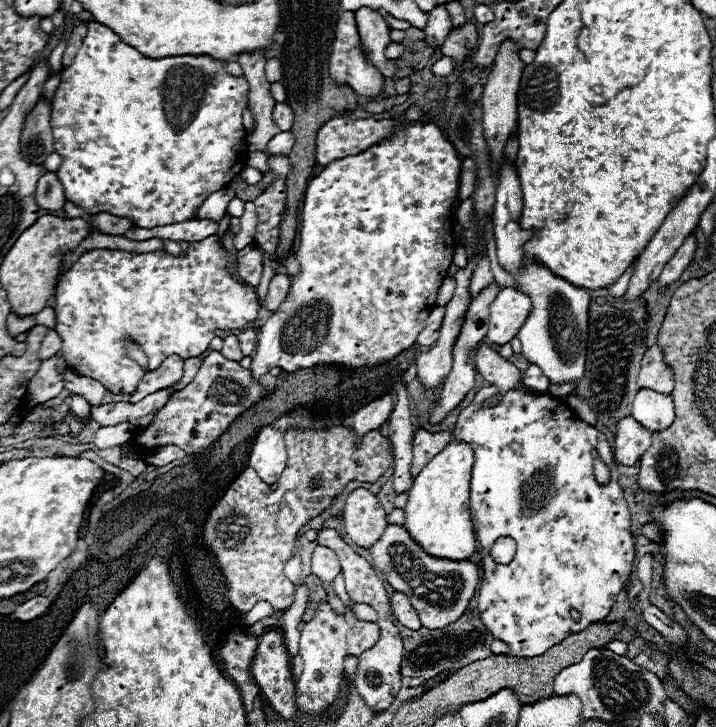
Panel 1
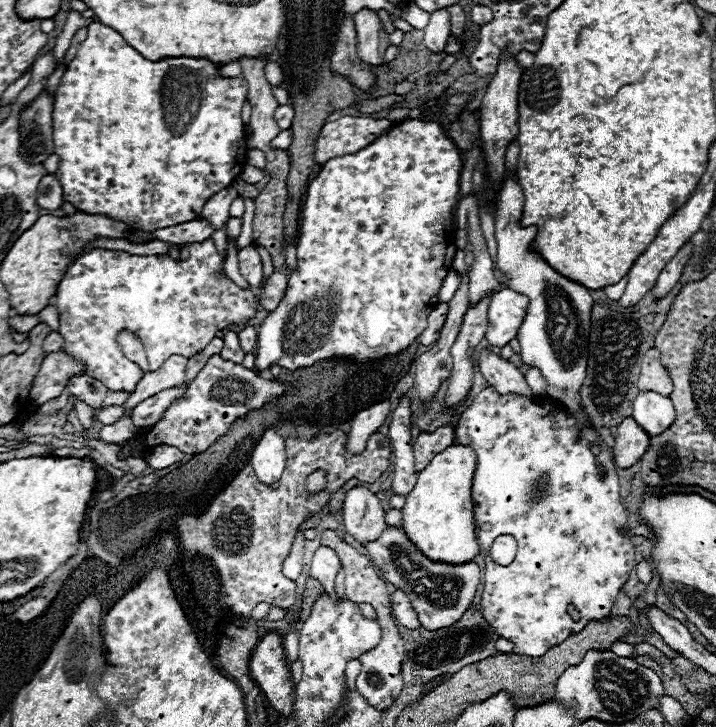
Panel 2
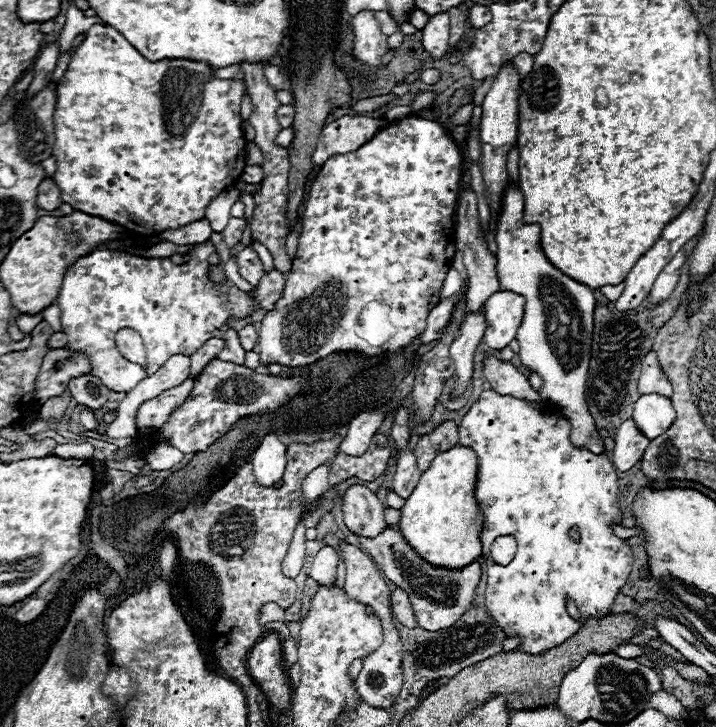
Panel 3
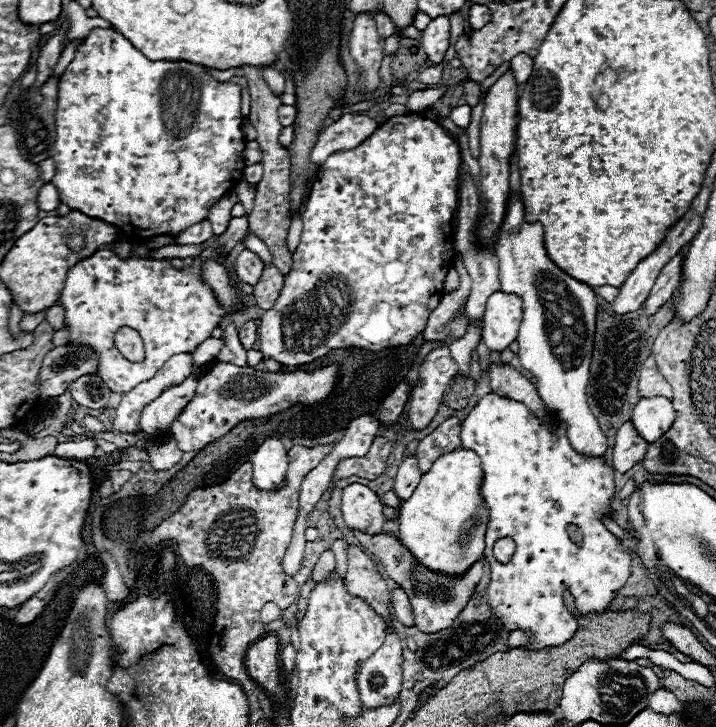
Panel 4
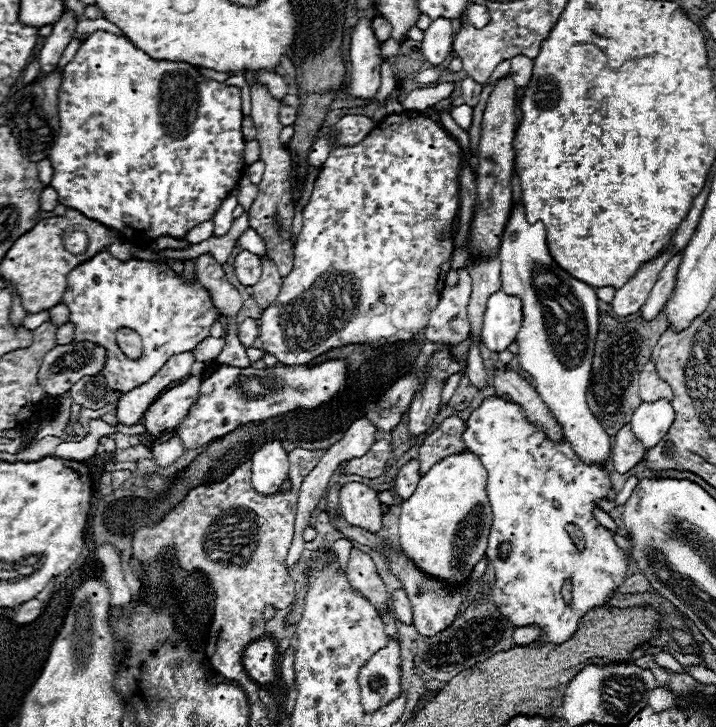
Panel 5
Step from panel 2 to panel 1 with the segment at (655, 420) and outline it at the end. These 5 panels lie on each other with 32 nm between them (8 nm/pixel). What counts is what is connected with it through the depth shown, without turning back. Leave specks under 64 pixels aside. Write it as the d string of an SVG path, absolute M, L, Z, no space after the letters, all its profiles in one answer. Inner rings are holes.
M640 390L634 398L632 418L636 418L636 422L640 422L650 432L666 430L674 422L672 396L654 390Z

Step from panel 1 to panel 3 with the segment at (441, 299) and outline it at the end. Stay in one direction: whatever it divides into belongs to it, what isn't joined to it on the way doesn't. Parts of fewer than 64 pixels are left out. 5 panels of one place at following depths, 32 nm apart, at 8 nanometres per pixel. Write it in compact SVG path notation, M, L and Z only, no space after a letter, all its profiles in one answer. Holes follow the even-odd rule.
M450 268L448 274L446 274L446 278L444 278L444 286L442 286L442 290L440 290L440 296L442 296L442 298L452 296L454 292L460 290L460 284L462 284L460 274L458 274L454 268Z

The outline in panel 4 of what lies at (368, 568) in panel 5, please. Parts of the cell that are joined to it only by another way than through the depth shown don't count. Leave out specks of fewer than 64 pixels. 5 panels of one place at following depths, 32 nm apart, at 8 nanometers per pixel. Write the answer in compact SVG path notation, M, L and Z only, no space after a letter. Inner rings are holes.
M348 548L346 584L350 594L366 600L384 620L390 618L390 592L376 570L376 564L360 548Z

